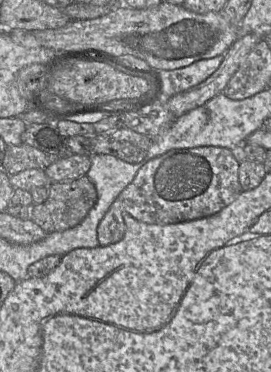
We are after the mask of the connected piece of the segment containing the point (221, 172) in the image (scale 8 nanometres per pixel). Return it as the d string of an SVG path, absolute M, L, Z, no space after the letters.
M217 146L173 149L146 162L100 221L97 228L99 246L117 243L124 237L125 216L148 224L169 224L210 216L224 209L243 192L239 181L239 151Z

